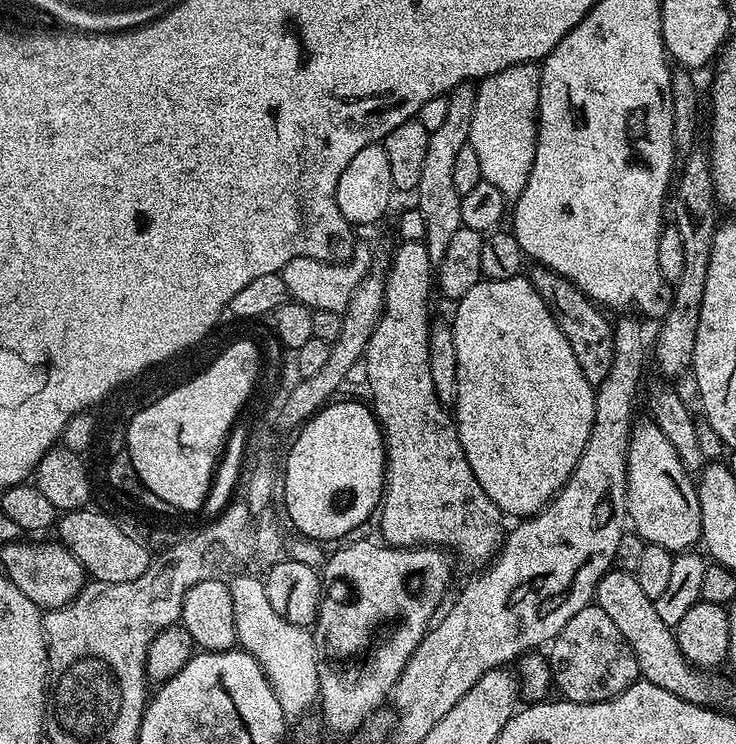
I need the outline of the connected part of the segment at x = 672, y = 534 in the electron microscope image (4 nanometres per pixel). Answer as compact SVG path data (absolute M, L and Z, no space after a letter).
M651 422L637 423L628 437L628 515L631 531L645 544L662 546L679 554L701 543L702 514L693 477L682 466L682 458L666 439L666 434Z

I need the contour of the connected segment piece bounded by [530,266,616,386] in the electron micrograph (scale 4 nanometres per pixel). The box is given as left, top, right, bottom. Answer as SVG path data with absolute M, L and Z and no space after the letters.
M536 266L533 269L533 272L530 272L530 279L534 290L538 290L542 302L546 302L546 310L550 310L554 322L558 322L558 330L566 334L566 342L570 342L570 350L574 350L574 358L578 358L578 366L582 366L586 382L593 386L601 384L610 374L610 364L614 362L616 334L613 321L608 321L603 316L605 313L589 300L584 292L554 270L543 266Z

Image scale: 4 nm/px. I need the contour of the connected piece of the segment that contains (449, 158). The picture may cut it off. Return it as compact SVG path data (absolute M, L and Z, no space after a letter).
M471 83L459 84L453 92L448 93L447 97L450 107L442 126L438 126L438 130L428 134L426 159L422 161L422 178L418 178L418 186L414 193L415 207L419 208L422 218L426 220L426 234L423 241L434 262L439 262L442 254L446 254L446 244L450 242L450 237L462 227L461 196L458 190L454 190L454 161L462 146L469 144L470 122L474 122L476 88Z

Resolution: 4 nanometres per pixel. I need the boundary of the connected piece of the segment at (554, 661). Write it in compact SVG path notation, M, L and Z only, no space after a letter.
M595 602L588 604L556 635L546 652L548 667L552 670L555 691L565 700L602 702L612 700L622 690L641 679L640 667L634 658L634 650L622 638L618 626Z

